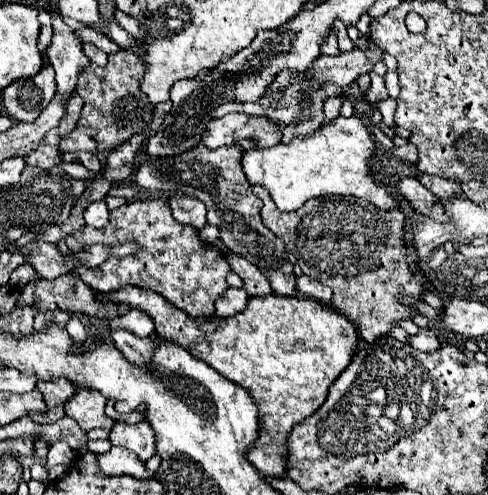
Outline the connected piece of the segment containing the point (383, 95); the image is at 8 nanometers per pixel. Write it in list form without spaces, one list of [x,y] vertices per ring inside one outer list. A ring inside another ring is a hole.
[[[370,72],[370,90],[366,94],[366,102],[374,104],[378,100],[386,100],[388,98],[388,92],[386,92],[386,86],[384,86],[384,78],[378,76],[376,72]]]

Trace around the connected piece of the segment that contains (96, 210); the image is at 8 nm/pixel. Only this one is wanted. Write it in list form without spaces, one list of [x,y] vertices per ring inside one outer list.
[[[100,200],[100,202],[88,204],[82,216],[84,216],[84,222],[86,222],[86,224],[90,224],[90,226],[94,226],[94,228],[104,228],[104,226],[108,224],[108,216],[110,216],[110,214],[108,214],[106,202]]]

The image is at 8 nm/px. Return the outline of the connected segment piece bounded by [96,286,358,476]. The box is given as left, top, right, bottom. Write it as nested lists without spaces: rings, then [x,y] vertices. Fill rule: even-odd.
[[[124,286],[116,292],[108,294],[96,294],[98,300],[108,300],[114,304],[128,304],[130,308],[146,312],[154,322],[154,332],[160,338],[166,338],[170,342],[178,342],[184,350],[192,352],[194,358],[204,360],[208,366],[212,366],[218,374],[232,380],[234,384],[248,390],[248,394],[254,398],[258,406],[258,438],[248,448],[246,458],[248,462],[264,476],[284,476],[286,466],[286,436],[304,418],[308,418],[316,408],[322,406],[326,400],[326,392],[330,384],[340,376],[340,372],[350,364],[354,348],[356,348],[356,328],[352,322],[348,322],[342,314],[334,312],[330,306],[320,304],[318,300],[308,300],[300,296],[278,296],[270,294],[264,298],[248,298],[248,306],[230,318],[218,318],[218,316],[198,316],[192,318],[184,314],[182,310],[176,310],[166,298],[152,290],[144,288],[132,288]]]

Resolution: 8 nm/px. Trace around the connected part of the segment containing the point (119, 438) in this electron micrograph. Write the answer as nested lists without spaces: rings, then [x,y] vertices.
[[[114,422],[110,430],[110,442],[116,446],[124,446],[138,454],[140,460],[150,460],[156,452],[156,440],[154,440],[154,430],[148,422],[140,424],[126,424],[126,422]]]

